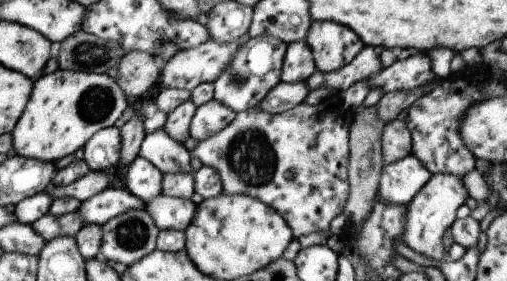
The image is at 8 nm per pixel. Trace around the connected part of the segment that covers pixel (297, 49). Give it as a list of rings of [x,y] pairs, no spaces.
[[[296,41],[287,45],[281,64],[280,78],[282,82],[305,81],[314,71],[313,56],[304,41]]]

